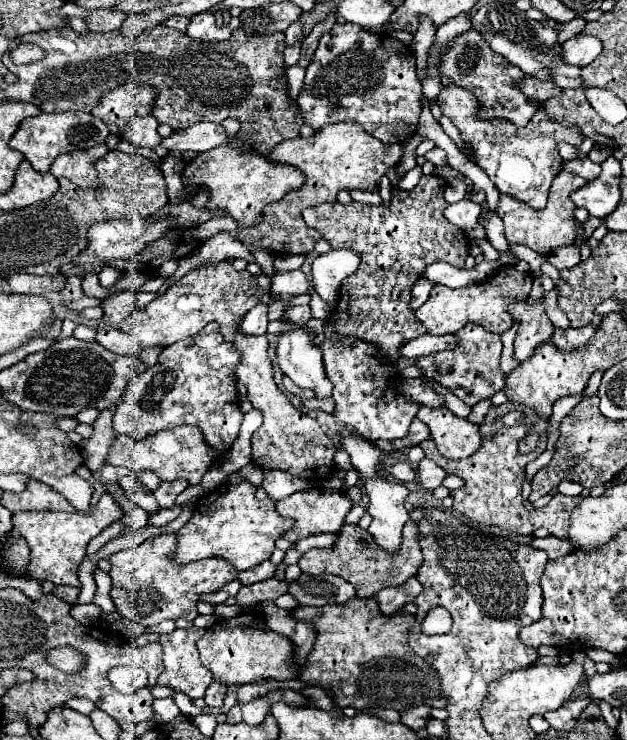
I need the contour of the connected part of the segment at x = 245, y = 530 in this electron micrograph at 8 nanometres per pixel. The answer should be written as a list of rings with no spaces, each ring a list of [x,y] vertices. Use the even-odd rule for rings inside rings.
[[[240,481],[224,483],[218,489],[202,495],[196,503],[192,519],[178,531],[172,561],[176,565],[188,565],[200,559],[218,557],[234,565],[238,571],[246,571],[270,559],[274,551],[274,541],[282,537],[282,533],[288,531],[294,525],[294,521],[280,517],[270,497],[258,501],[254,493],[254,485],[250,485],[248,481]]]

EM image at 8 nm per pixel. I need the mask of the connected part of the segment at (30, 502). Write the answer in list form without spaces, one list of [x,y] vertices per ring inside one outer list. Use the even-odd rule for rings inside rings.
[[[36,479],[30,481],[30,485],[22,493],[4,493],[2,505],[12,511],[64,511],[74,513],[74,507],[50,485],[40,483]]]

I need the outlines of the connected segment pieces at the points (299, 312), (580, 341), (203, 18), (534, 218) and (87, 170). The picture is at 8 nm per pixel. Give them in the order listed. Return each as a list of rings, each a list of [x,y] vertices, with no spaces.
[[[308,305],[290,307],[290,309],[286,309],[284,319],[286,319],[286,321],[294,321],[296,325],[306,325],[306,321],[310,319],[310,307],[308,307]]]
[[[598,315],[592,323],[588,323],[586,327],[580,327],[580,329],[554,329],[554,335],[552,335],[552,341],[558,345],[558,349],[562,351],[572,351],[580,345],[584,345],[600,327],[600,321],[602,321],[602,315]]]
[[[206,9],[198,15],[192,17],[188,25],[188,35],[194,39],[208,39],[208,41],[222,41],[230,37],[230,27],[228,25],[218,25],[214,17],[216,9]]]
[[[562,169],[552,181],[548,205],[542,211],[534,211],[528,205],[522,205],[514,197],[500,195],[496,213],[504,221],[504,235],[508,239],[508,245],[526,245],[540,255],[548,255],[550,251],[554,251],[558,247],[572,245],[574,239],[576,239],[576,223],[574,223],[574,215],[572,215],[576,205],[570,201],[570,193],[580,187],[578,183],[580,183],[578,175],[572,175],[570,171]]]
[[[94,145],[86,151],[72,151],[60,155],[52,167],[50,173],[54,177],[66,177],[80,189],[96,189],[96,161],[104,157],[110,149],[106,145]]]

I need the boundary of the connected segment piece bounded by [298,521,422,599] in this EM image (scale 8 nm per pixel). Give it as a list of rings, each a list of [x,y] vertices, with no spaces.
[[[408,521],[404,525],[404,537],[402,537],[402,549],[398,553],[398,557],[386,557],[386,553],[382,553],[382,549],[378,549],[378,545],[374,545],[374,539],[370,537],[368,531],[358,529],[356,525],[344,525],[338,541],[334,543],[334,547],[330,549],[310,549],[302,559],[300,559],[300,569],[302,573],[308,575],[320,575],[320,573],[328,573],[328,575],[336,575],[342,577],[344,581],[352,583],[358,589],[358,597],[368,599],[372,597],[376,591],[384,589],[384,587],[396,587],[402,585],[404,581],[408,581],[410,577],[414,577],[422,565],[422,553],[420,553],[420,545],[418,545],[418,529],[416,523]]]

